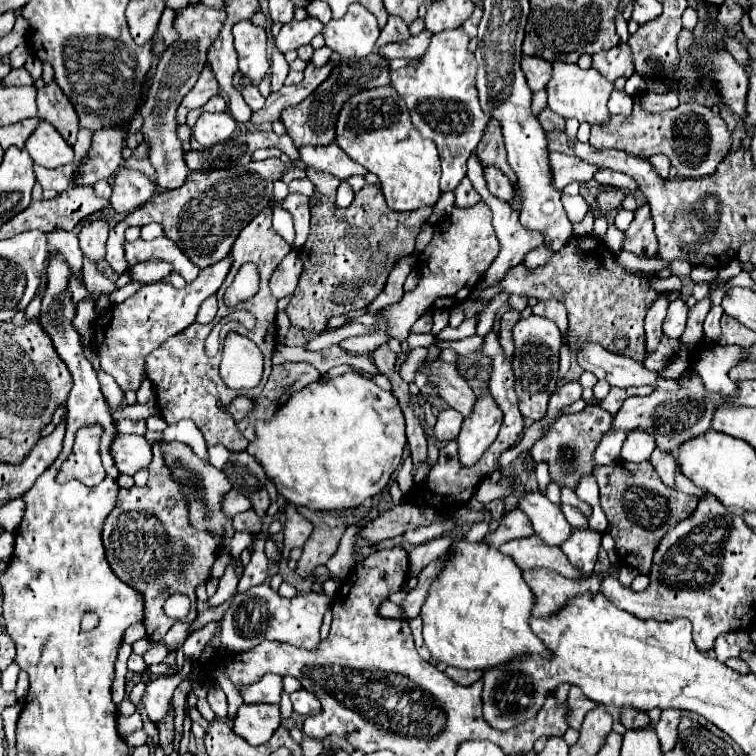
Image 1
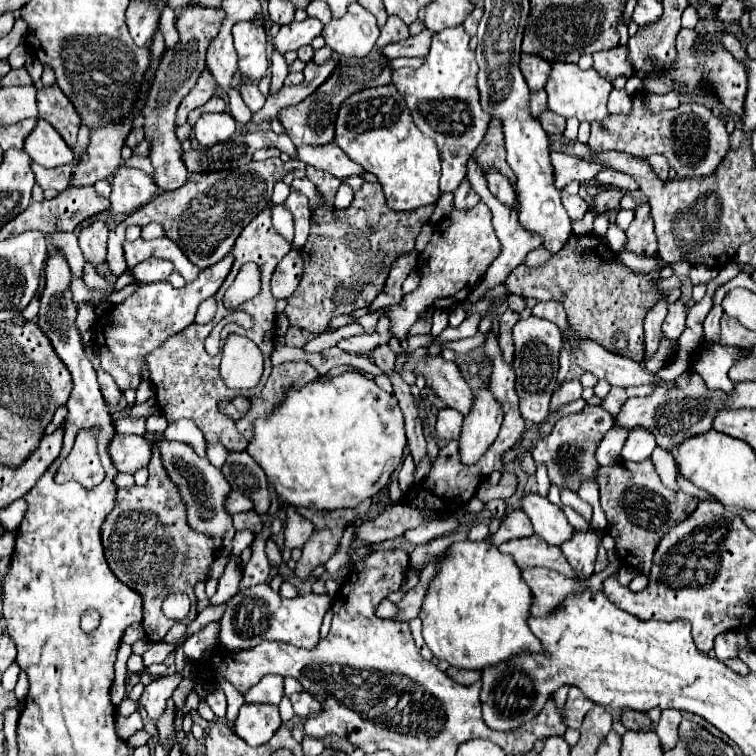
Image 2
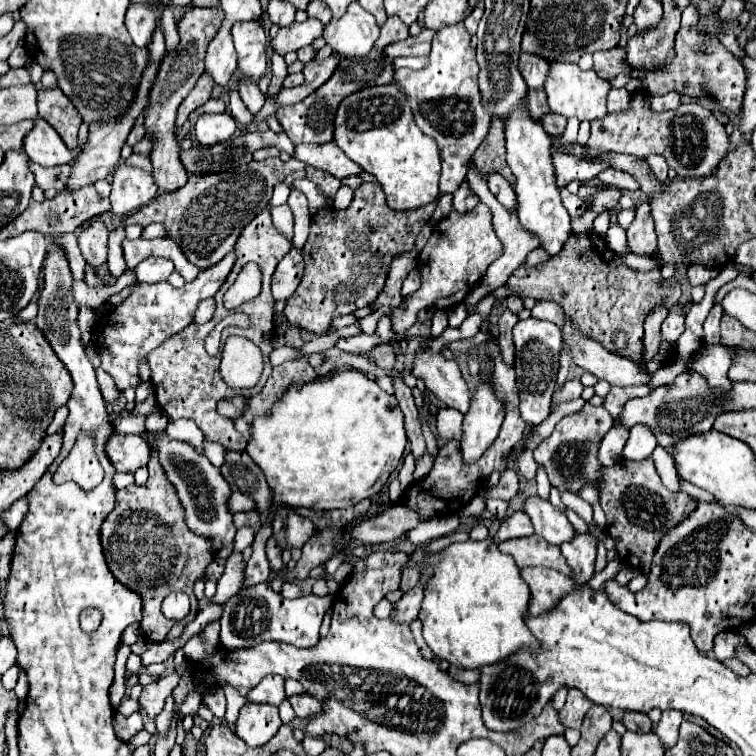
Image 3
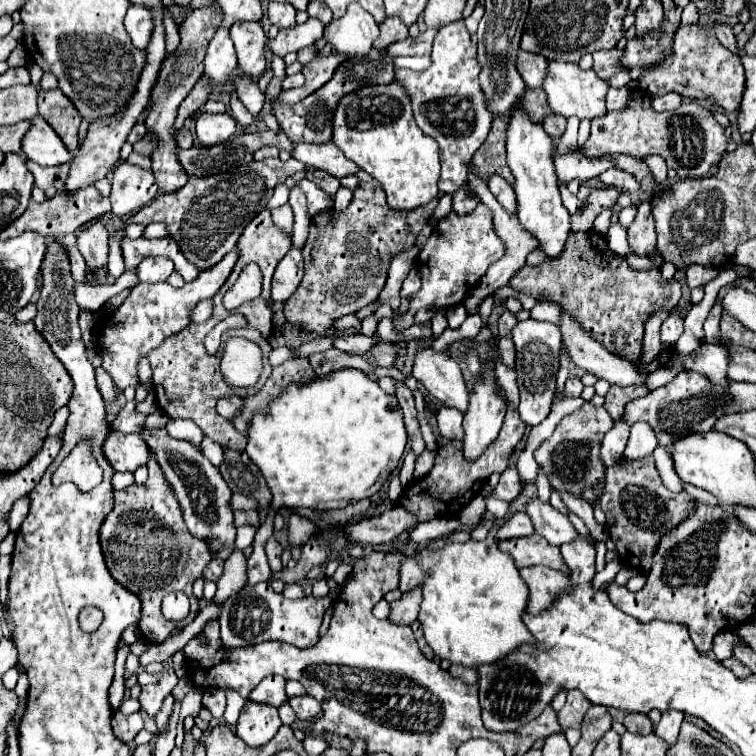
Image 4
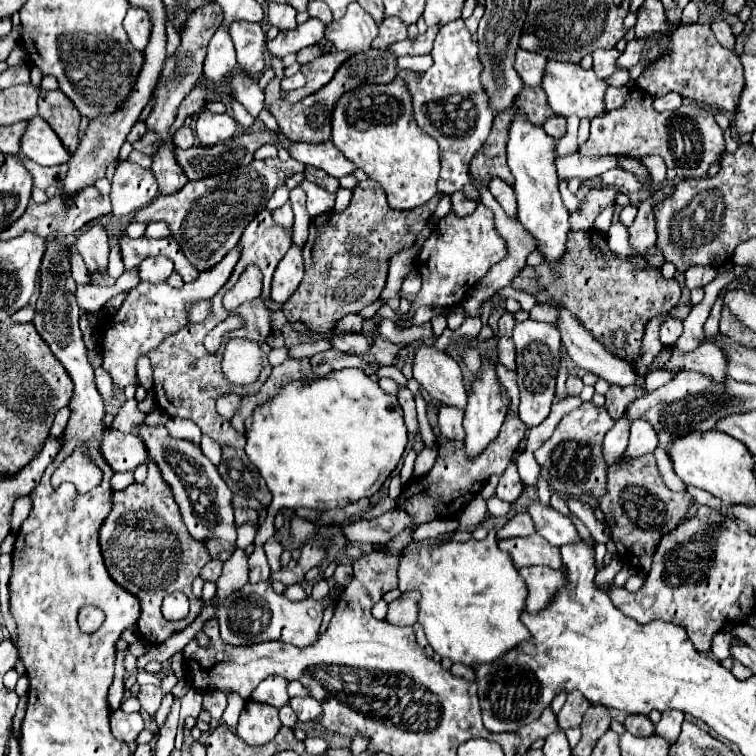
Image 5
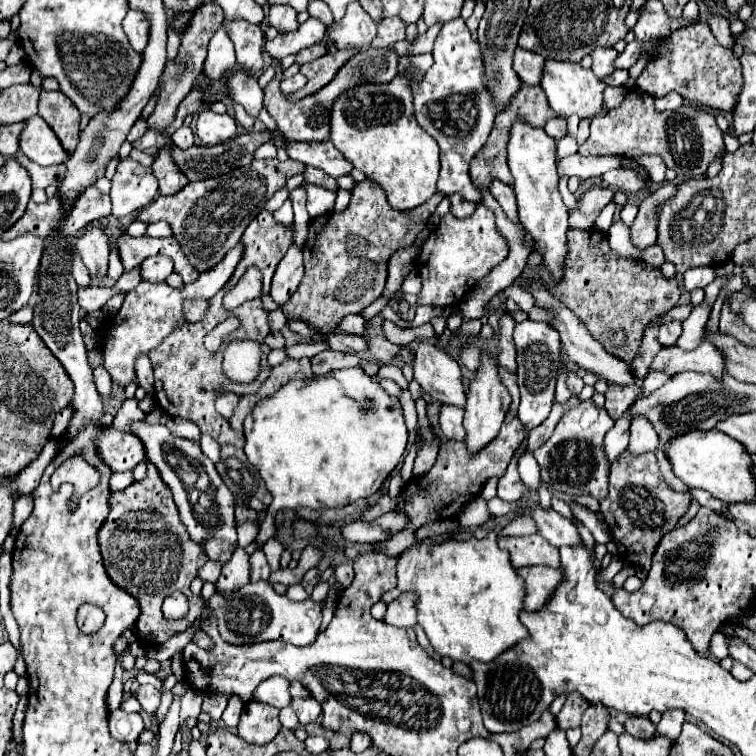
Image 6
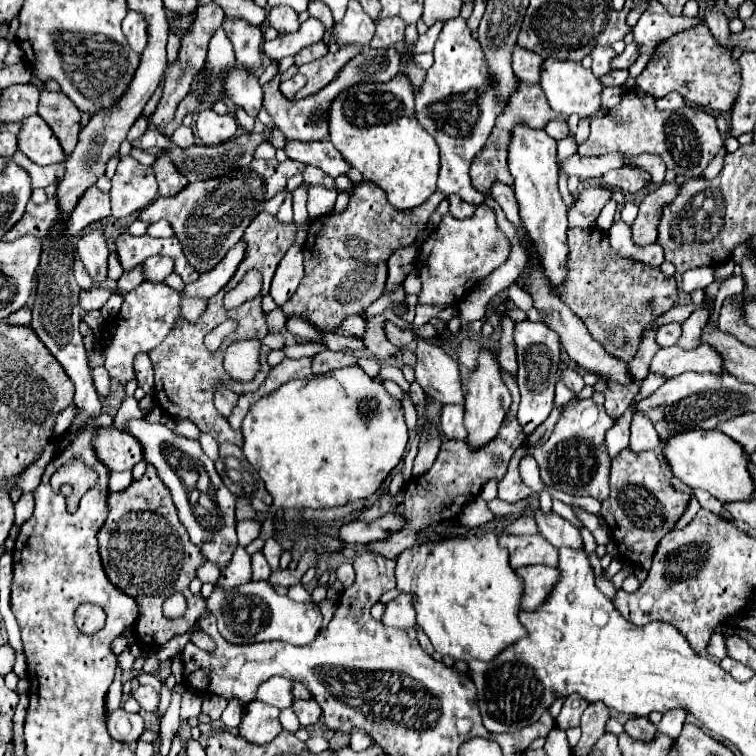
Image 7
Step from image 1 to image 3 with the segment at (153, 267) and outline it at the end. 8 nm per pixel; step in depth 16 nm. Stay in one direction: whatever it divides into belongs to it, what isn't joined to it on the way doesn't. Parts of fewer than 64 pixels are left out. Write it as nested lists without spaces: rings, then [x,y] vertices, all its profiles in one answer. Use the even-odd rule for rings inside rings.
[[[148,258],[134,268],[138,282],[162,282],[172,274],[174,264],[166,258]]]

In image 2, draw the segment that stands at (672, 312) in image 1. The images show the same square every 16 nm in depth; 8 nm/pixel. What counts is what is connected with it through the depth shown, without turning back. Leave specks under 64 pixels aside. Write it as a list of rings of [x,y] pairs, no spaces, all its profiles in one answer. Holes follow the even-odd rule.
[[[676,300],[674,304],[670,304],[668,306],[668,316],[662,324],[662,328],[664,328],[662,334],[670,340],[678,340],[680,334],[684,332],[684,328],[686,328],[686,314],[688,314],[688,308],[682,300]]]

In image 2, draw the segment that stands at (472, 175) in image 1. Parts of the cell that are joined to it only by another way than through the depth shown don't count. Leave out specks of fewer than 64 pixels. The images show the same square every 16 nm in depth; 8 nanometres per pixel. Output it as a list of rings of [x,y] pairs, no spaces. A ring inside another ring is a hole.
[[[474,156],[468,160],[468,180],[470,180],[472,188],[480,194],[482,202],[488,204],[488,208],[492,210],[492,214],[494,214],[494,230],[496,230],[496,236],[498,236],[498,240],[500,240],[500,244],[502,244],[500,256],[492,262],[492,266],[486,270],[484,278],[478,282],[476,290],[472,290],[470,296],[468,296],[468,302],[476,302],[476,300],[482,298],[482,294],[484,294],[488,288],[498,286],[500,280],[504,280],[504,276],[506,276],[512,268],[516,268],[518,264],[522,264],[522,262],[524,262],[524,256],[526,256],[530,250],[534,250],[534,248],[538,248],[538,246],[542,244],[542,236],[536,234],[536,232],[524,230],[522,224],[520,224],[520,220],[518,220],[518,212],[516,212],[516,210],[512,212],[512,208],[508,208],[506,204],[502,204],[500,200],[496,200],[496,198],[488,192],[488,186],[486,186],[486,180],[484,180],[484,172],[482,172],[482,168],[476,164],[476,158],[474,158]]]

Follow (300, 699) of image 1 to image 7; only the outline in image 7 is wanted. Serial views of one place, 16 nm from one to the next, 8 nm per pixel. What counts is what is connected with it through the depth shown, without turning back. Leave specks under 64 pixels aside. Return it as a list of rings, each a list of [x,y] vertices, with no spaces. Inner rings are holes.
[[[294,698],[294,702],[292,702],[292,710],[296,712],[296,716],[298,716],[298,720],[300,720],[302,726],[316,724],[318,718],[320,718],[320,704],[316,704],[314,698],[308,698],[308,700]]]

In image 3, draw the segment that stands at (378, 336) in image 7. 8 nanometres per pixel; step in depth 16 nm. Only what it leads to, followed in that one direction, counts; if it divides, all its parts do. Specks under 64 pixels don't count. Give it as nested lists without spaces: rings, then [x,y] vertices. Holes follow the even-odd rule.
[[[380,344],[376,346],[372,352],[370,352],[372,360],[376,366],[380,366],[382,370],[392,370],[394,368],[394,360],[396,360],[396,354],[394,350],[390,348],[390,344]]]

